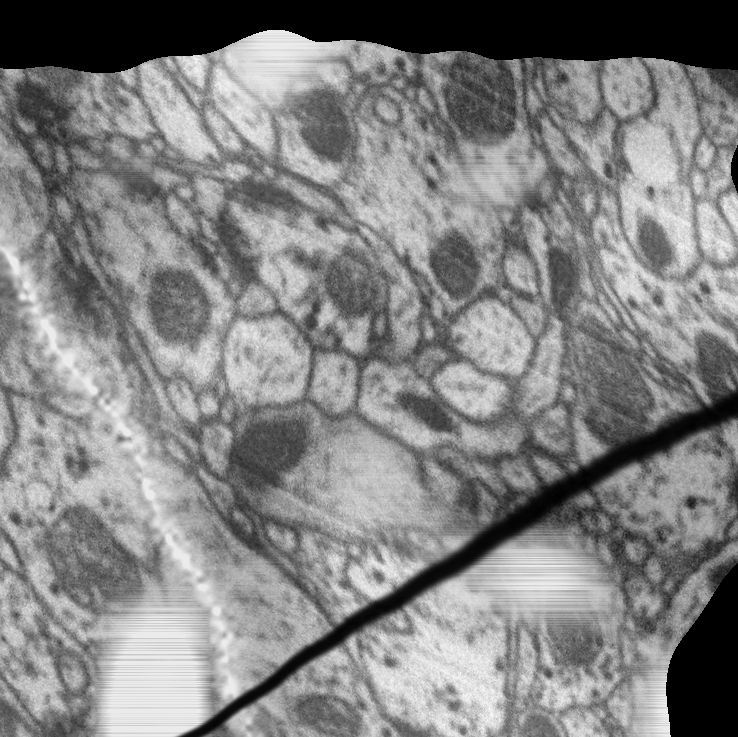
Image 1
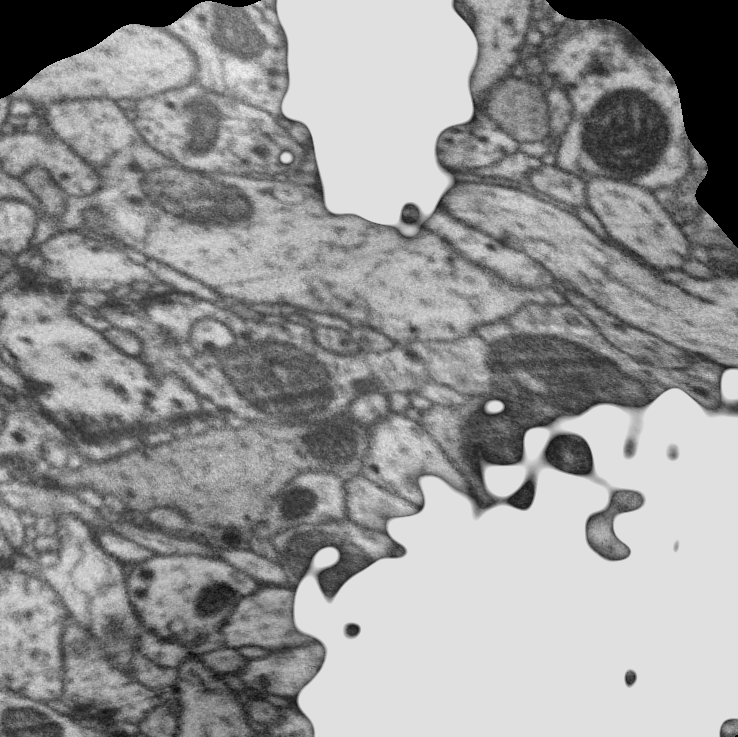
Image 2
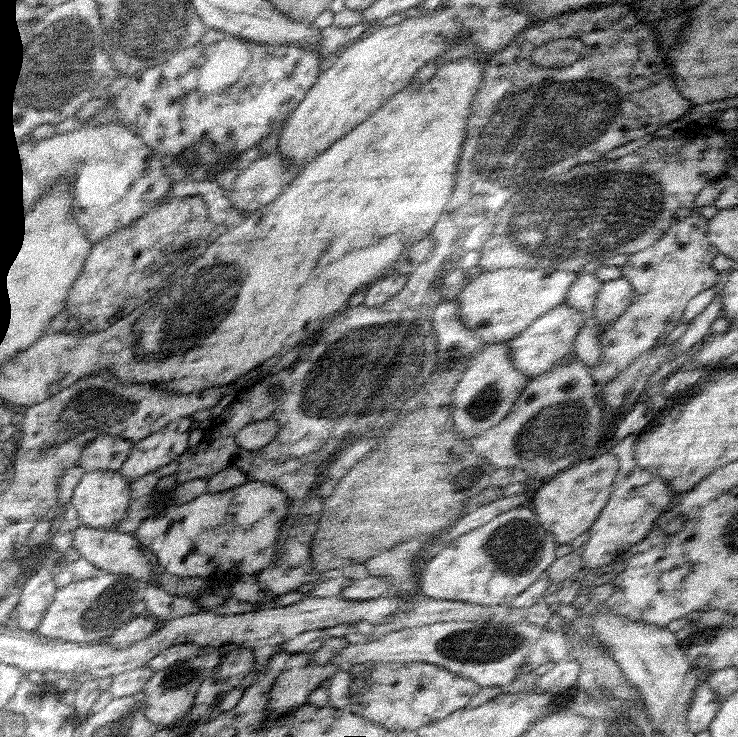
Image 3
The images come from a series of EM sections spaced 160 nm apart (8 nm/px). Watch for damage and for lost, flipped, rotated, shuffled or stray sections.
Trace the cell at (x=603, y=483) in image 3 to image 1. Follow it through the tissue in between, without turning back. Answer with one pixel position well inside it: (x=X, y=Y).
(x=484, y=328)

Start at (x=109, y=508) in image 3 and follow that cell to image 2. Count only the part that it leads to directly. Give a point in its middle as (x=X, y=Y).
(x=11, y=226)

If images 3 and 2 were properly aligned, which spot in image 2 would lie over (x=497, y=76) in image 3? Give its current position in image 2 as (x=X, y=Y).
(x=583, y=321)

